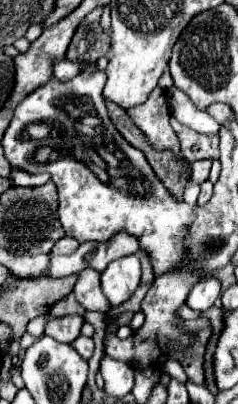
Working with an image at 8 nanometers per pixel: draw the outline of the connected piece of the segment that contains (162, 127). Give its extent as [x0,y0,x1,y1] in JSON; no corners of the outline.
[127,86,181,156]

